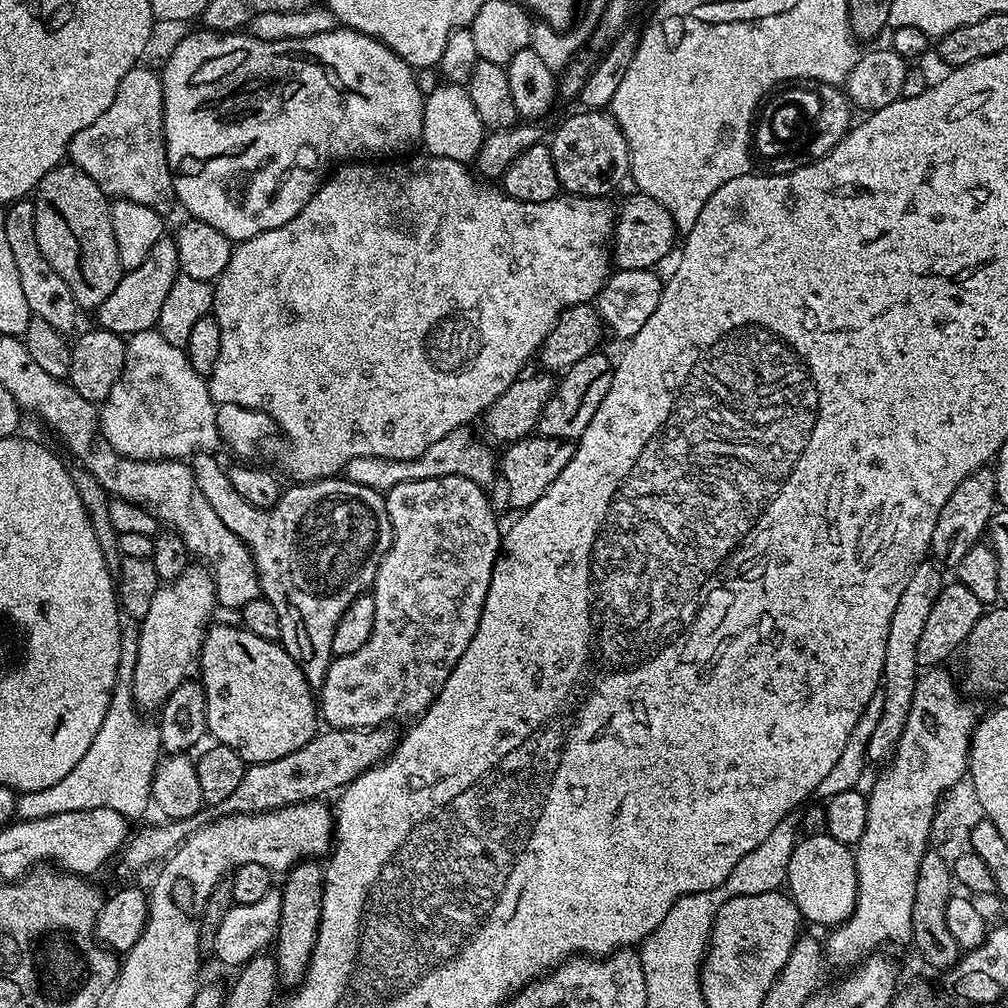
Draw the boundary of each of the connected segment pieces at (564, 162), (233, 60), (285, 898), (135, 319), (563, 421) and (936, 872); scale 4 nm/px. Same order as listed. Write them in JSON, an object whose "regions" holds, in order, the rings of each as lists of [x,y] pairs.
{"regions":[[[[576,110],[556,128],[550,139],[554,174],[569,196],[611,197],[612,191],[630,176],[630,150],[626,134],[608,110]]],[[[334,26],[329,32],[322,34],[310,34],[302,38],[286,38],[285,40],[263,40],[251,34],[239,32],[213,32],[211,30],[199,30],[200,32],[192,32],[189,36],[184,36],[172,48],[172,53],[168,56],[168,61],[164,64],[164,72],[159,73],[160,81],[164,87],[164,145],[166,146],[166,158],[168,159],[168,169],[172,172],[172,185],[176,191],[176,199],[179,207],[184,207],[188,211],[187,215],[193,220],[201,220],[210,226],[214,226],[214,230],[222,230],[222,234],[226,234],[228,239],[233,242],[242,240],[252,240],[260,232],[266,230],[274,230],[278,226],[282,226],[286,222],[290,222],[290,218],[294,218],[302,210],[302,206],[306,206],[306,202],[310,202],[310,198],[324,183],[326,177],[337,166],[343,166],[349,162],[376,162],[381,158],[400,158],[405,154],[411,153],[412,147],[421,143],[420,135],[422,134],[422,114],[424,113],[424,95],[416,90],[416,73],[409,64],[402,58],[398,58],[398,54],[394,54],[394,50],[390,50],[381,40],[375,40],[373,36],[362,34],[353,28],[345,28],[343,26]]],[[[301,861],[285,873],[284,888],[280,893],[280,927],[274,941],[276,957],[276,975],[279,983],[296,986],[303,981],[314,954],[318,938],[318,926],[321,924],[322,894],[324,893],[323,869],[317,861]]],[[[162,235],[158,242],[154,242],[154,250],[146,254],[146,262],[142,262],[142,266],[127,269],[121,275],[118,286],[114,286],[114,294],[110,294],[110,298],[106,298],[106,302],[102,302],[102,306],[95,309],[95,323],[125,338],[136,332],[153,331],[162,310],[162,302],[166,302],[166,294],[170,294],[170,286],[174,286],[179,275],[181,270],[178,266],[176,241],[171,235]]],[[[600,350],[591,352],[586,358],[574,362],[571,368],[559,377],[550,402],[546,402],[540,415],[539,435],[559,440],[579,441],[586,426],[590,426],[590,418],[594,418],[594,410],[602,406],[602,398],[606,398],[606,390],[610,390],[614,360],[613,357],[603,356],[602,353],[603,351]]],[[[935,850],[924,853],[922,862],[918,866],[918,882],[914,882],[914,914],[912,915],[911,947],[916,947],[916,952],[932,968],[945,968],[951,970],[960,961],[962,949],[958,942],[954,942],[954,934],[950,934],[950,926],[946,926],[946,906],[954,894],[954,881],[952,879],[952,865],[942,858],[942,854]]]]}

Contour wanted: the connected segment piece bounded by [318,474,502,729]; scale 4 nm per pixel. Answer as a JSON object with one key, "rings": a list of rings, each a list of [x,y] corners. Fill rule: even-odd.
{"rings":[[[449,474],[442,478],[422,478],[414,482],[398,482],[398,486],[394,486],[385,495],[384,501],[386,502],[386,510],[390,514],[390,522],[392,523],[392,545],[388,553],[382,558],[382,562],[378,566],[378,574],[376,581],[372,583],[370,594],[374,598],[374,630],[370,630],[370,638],[362,645],[362,650],[358,650],[354,654],[346,654],[345,656],[337,656],[329,663],[327,669],[328,673],[324,679],[324,684],[318,690],[318,712],[324,720],[329,729],[333,728],[379,728],[387,725],[389,722],[396,722],[392,720],[404,720],[407,716],[411,718],[419,718],[428,711],[428,707],[436,701],[436,695],[442,690],[442,686],[446,686],[446,682],[450,678],[450,670],[454,670],[454,666],[458,666],[458,658],[462,658],[462,654],[466,654],[466,646],[470,646],[470,638],[474,638],[474,630],[478,630],[478,622],[482,618],[482,606],[486,604],[486,594],[491,590],[494,583],[494,566],[496,565],[496,556],[500,553],[500,542],[502,539],[502,524],[496,521],[496,512],[492,509],[492,504],[488,501],[488,496],[481,485],[474,483],[470,478],[459,474]]]}

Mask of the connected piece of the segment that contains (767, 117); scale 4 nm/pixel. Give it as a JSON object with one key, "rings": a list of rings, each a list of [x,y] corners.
{"rings":[[[792,82],[783,90],[776,90],[763,101],[758,115],[752,121],[750,147],[754,160],[765,173],[774,173],[774,165],[780,160],[798,158],[798,168],[808,165],[808,151],[816,128],[820,125],[820,112],[824,112],[824,94],[815,83]]]}

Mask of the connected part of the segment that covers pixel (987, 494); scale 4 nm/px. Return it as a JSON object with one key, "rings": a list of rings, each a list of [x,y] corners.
{"rings":[[[985,466],[977,472],[971,472],[966,479],[958,482],[954,494],[950,494],[946,506],[942,506],[942,514],[938,514],[930,545],[931,559],[941,565],[959,564],[974,545],[981,543],[982,537],[987,533],[992,513],[997,511],[997,508],[996,474],[991,467]]]}

